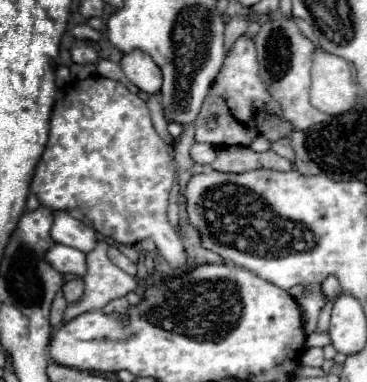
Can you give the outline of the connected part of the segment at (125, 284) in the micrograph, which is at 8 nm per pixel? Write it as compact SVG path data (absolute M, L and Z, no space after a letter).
M99 242L95 250L87 254L87 274L83 276L85 292L77 302L67 304L61 324L67 324L83 312L101 310L109 300L125 296L137 288L135 278L125 274L107 258L107 248L105 242Z

